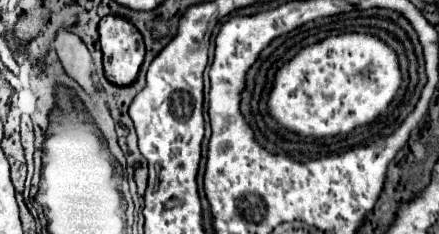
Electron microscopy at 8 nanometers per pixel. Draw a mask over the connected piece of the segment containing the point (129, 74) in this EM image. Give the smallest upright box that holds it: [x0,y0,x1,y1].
[98,16,144,86]

